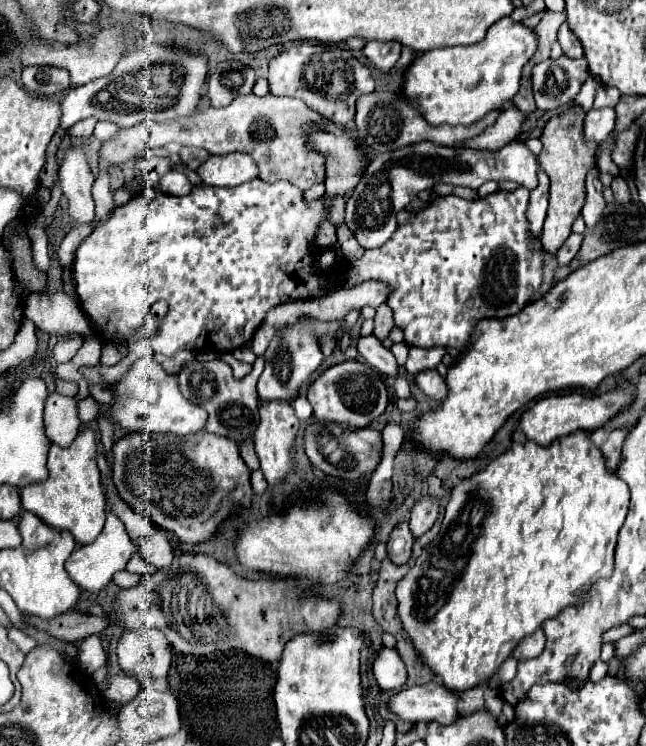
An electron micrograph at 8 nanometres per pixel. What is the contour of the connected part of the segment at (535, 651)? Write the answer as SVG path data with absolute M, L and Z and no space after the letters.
M540 628L540 630L536 630L532 636L524 638L524 640L514 648L512 656L518 658L518 660L536 658L536 656L540 656L542 650L544 650L544 640L546 640L546 638L544 638L544 630Z

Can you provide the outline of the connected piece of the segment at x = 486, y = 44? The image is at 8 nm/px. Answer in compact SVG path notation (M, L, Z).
M504 16L494 22L486 38L472 46L434 48L416 54L404 72L402 94L426 118L428 124L474 124L486 112L504 108L520 88L520 70L536 52L536 36L530 28Z

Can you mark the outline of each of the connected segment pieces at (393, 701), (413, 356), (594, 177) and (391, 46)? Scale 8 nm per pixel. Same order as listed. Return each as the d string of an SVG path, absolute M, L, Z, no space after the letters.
M438 680L422 686L404 688L390 696L388 710L406 722L452 724L458 718L458 696L446 690Z
M410 346L408 360L406 360L404 366L410 374L418 374L422 370L434 370L442 362L444 354L446 354L444 348L416 348L416 346Z
M594 166L586 178L586 204L582 208L586 228L596 226L596 222L600 220L600 216L606 208L606 202L602 198L602 184L600 184L598 176L600 176L600 170L598 170L598 166Z
M366 42L362 54L382 72L388 72L400 58L402 46L396 42Z

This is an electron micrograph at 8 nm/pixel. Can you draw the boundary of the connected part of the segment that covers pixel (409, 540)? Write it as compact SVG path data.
M402 522L398 524L392 534L390 534L390 540L386 544L388 548L388 556L394 564L406 564L410 560L410 554L412 554L412 544L414 544L414 538L412 538L412 532L410 532L410 526L408 522Z

